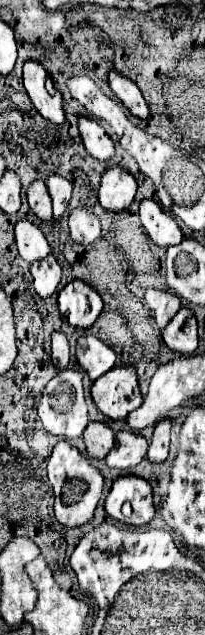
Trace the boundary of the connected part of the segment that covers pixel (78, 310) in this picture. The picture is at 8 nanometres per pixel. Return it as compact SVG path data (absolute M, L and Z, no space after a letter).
M81 279L69 281L59 291L59 313L61 317L81 329L89 329L103 309L103 301L99 293Z

